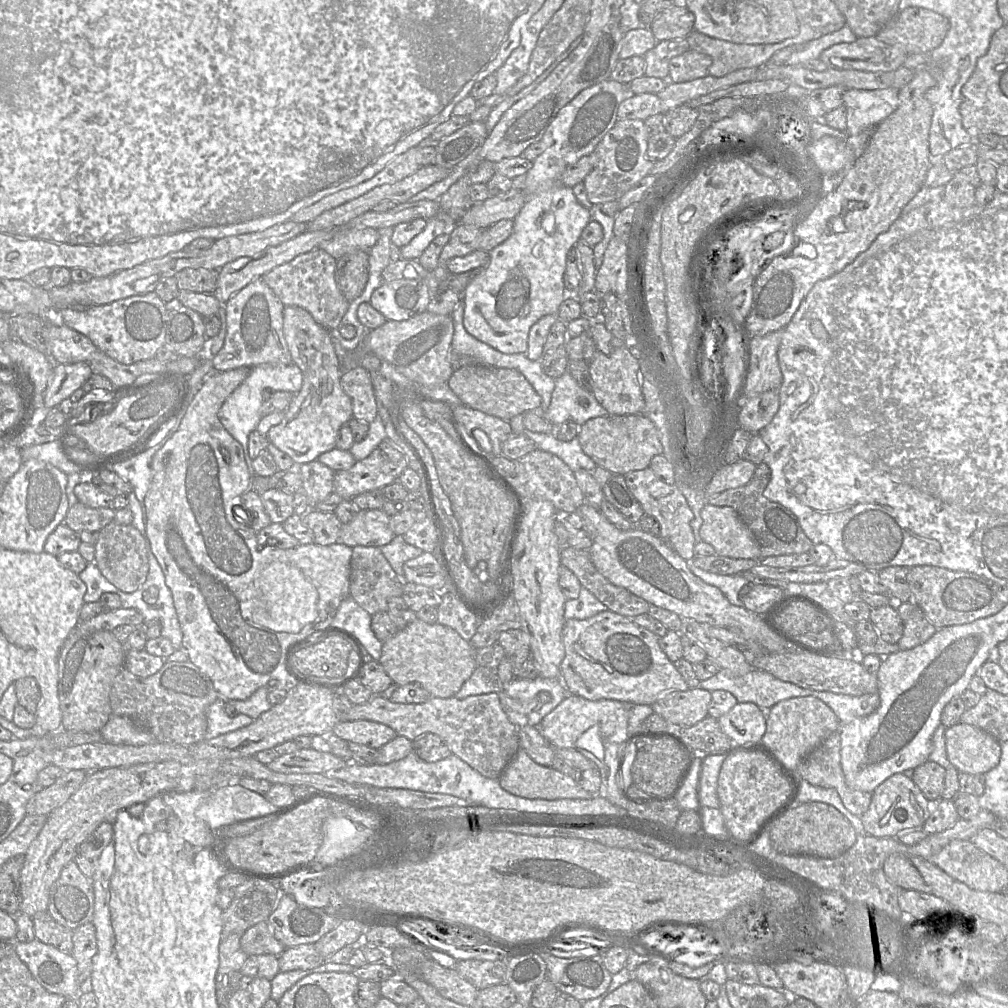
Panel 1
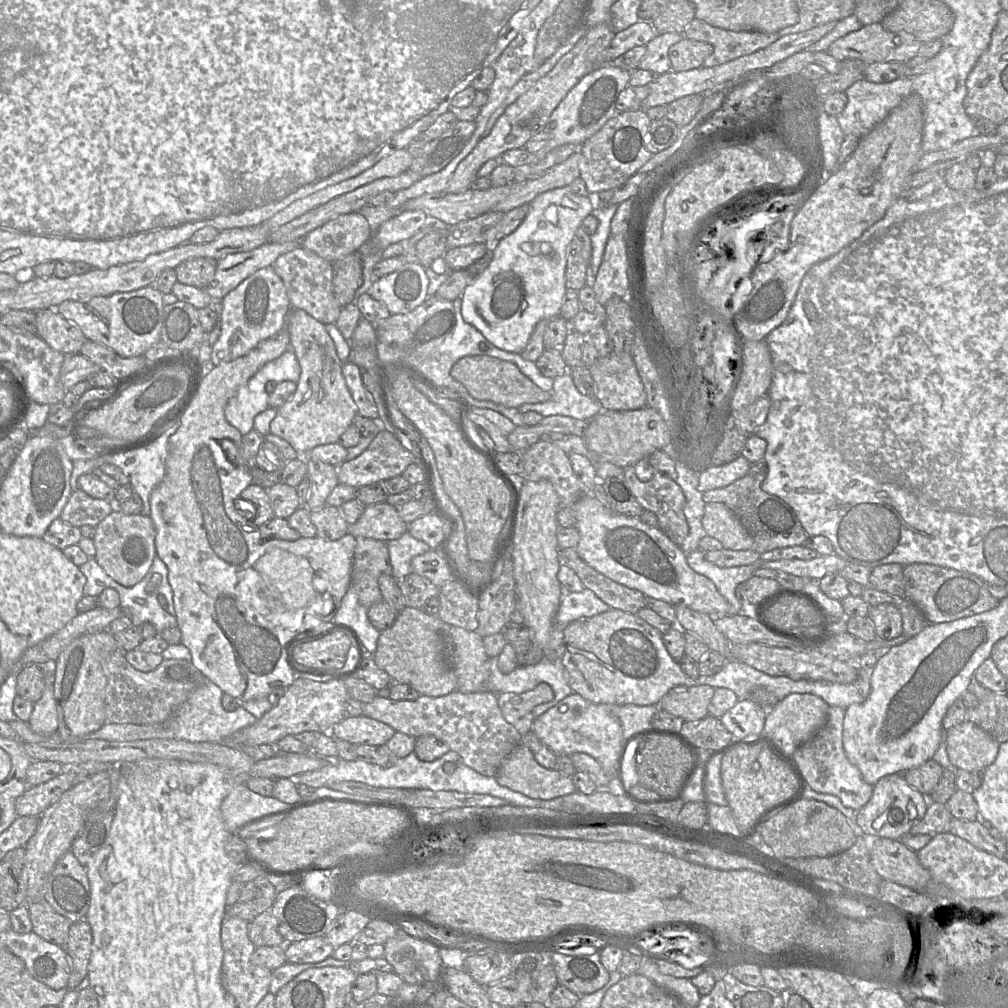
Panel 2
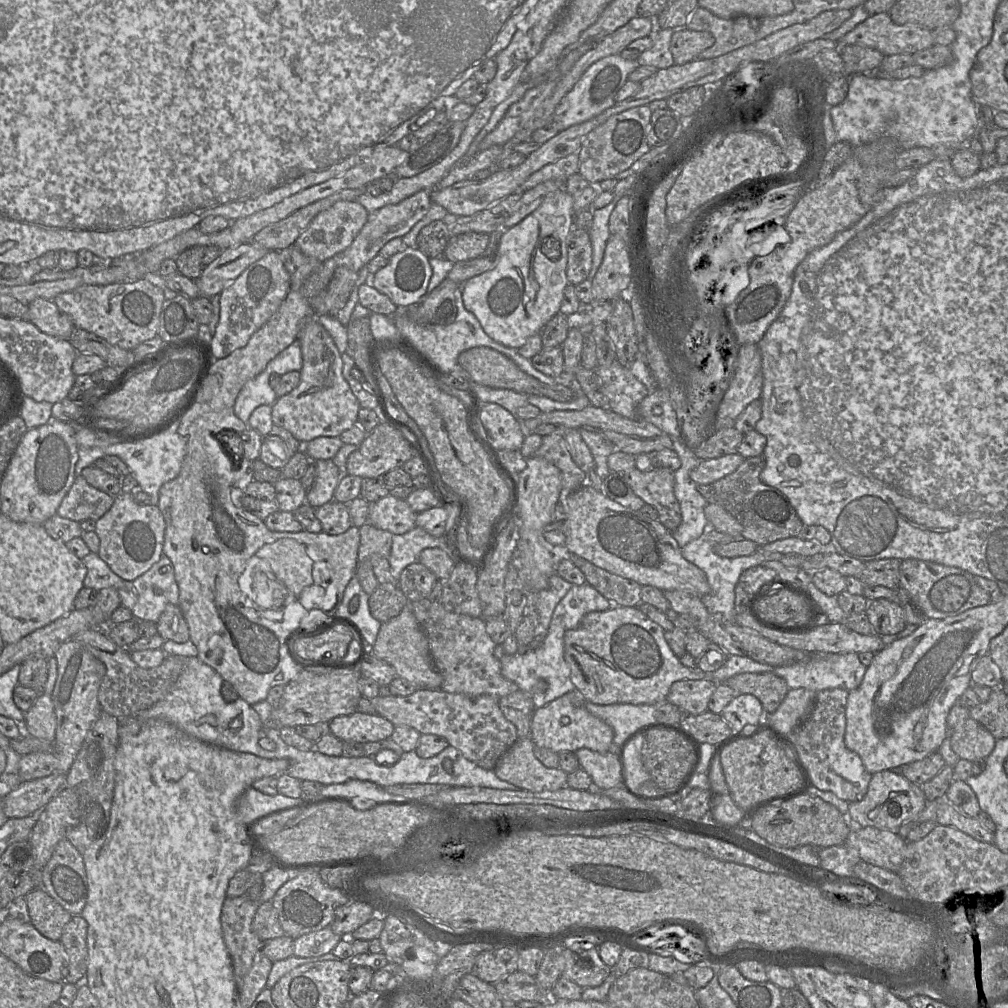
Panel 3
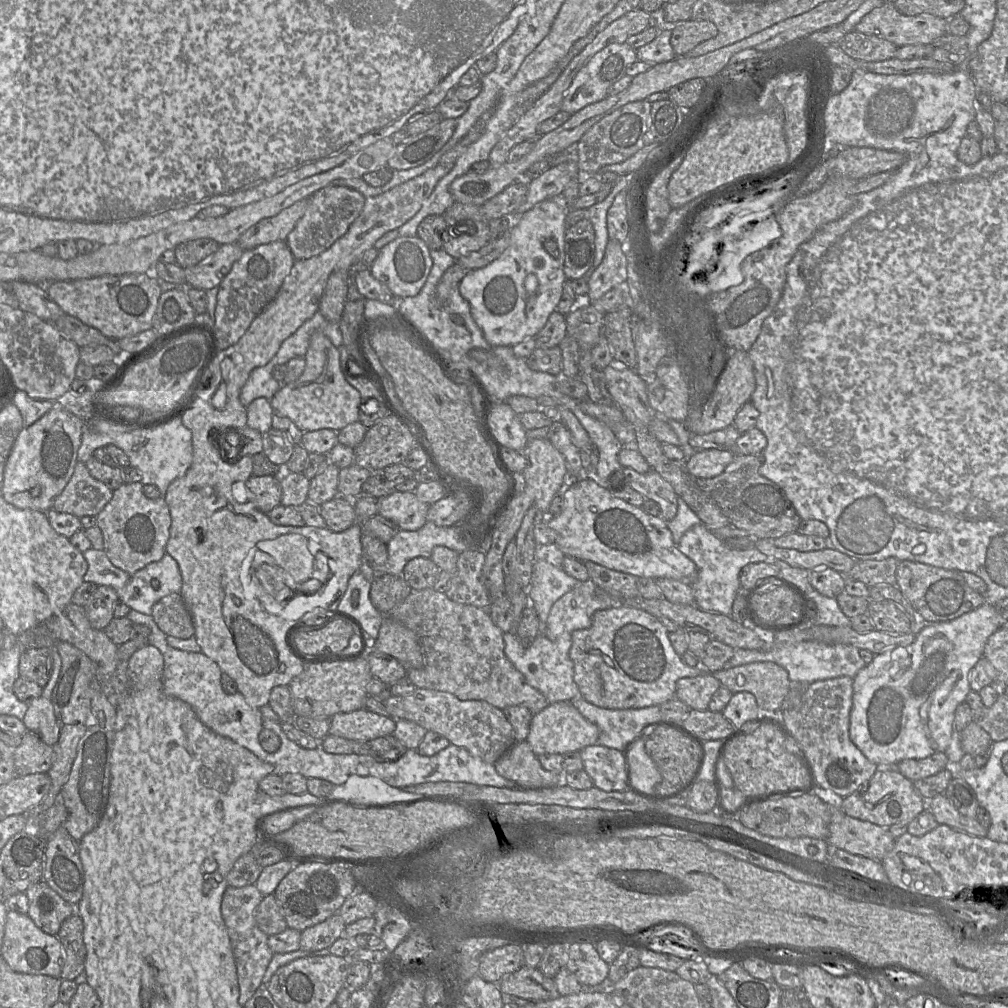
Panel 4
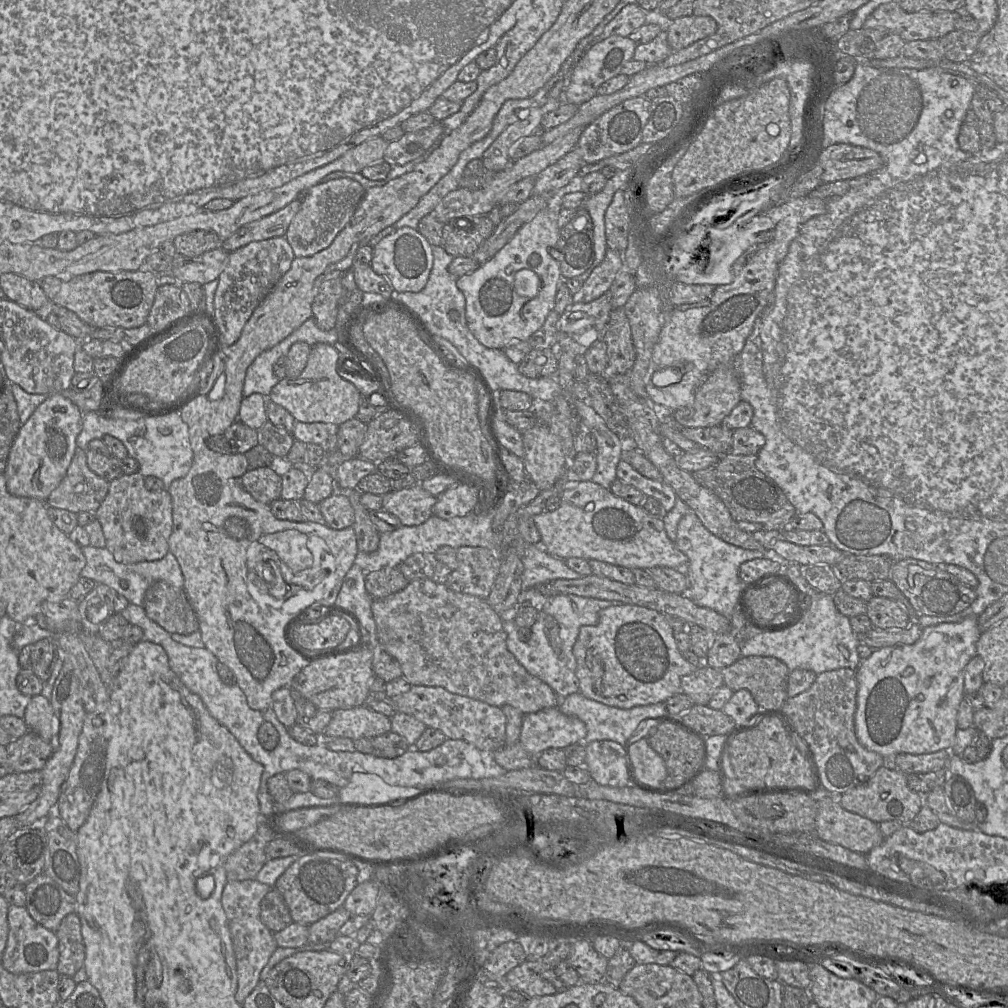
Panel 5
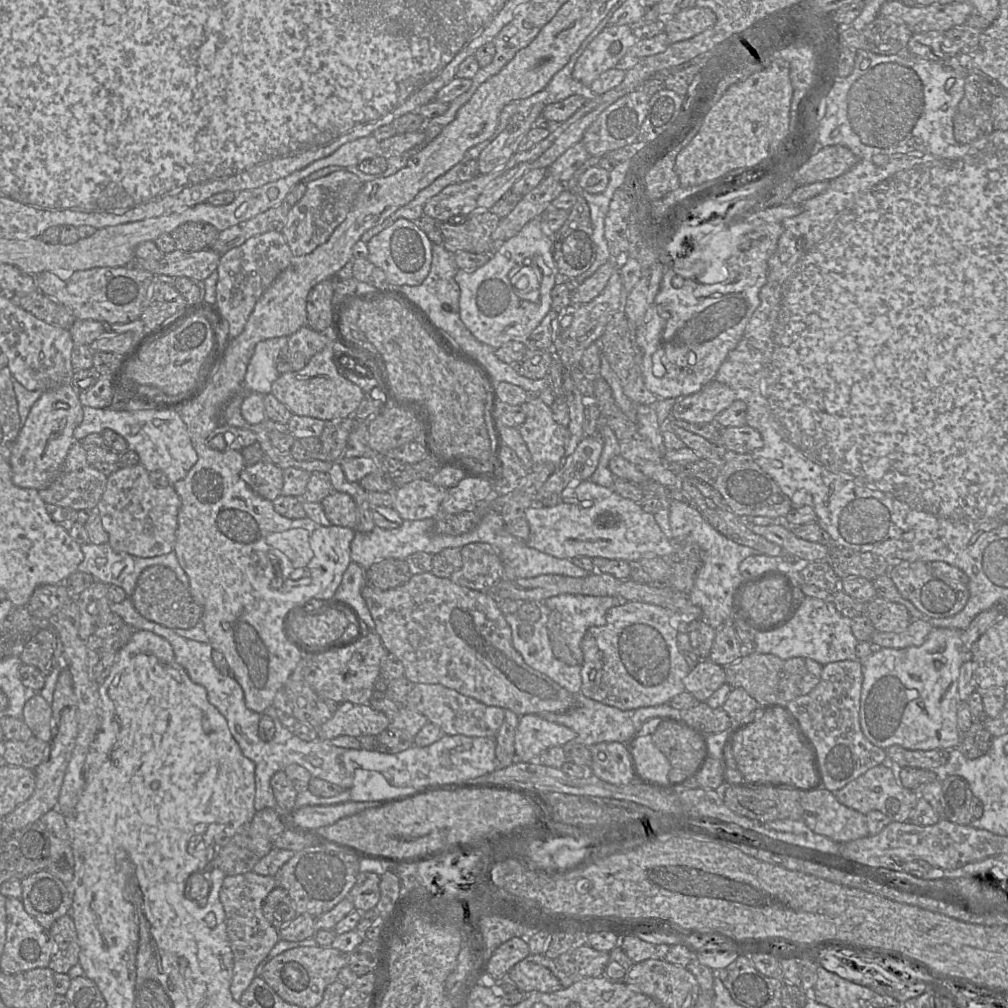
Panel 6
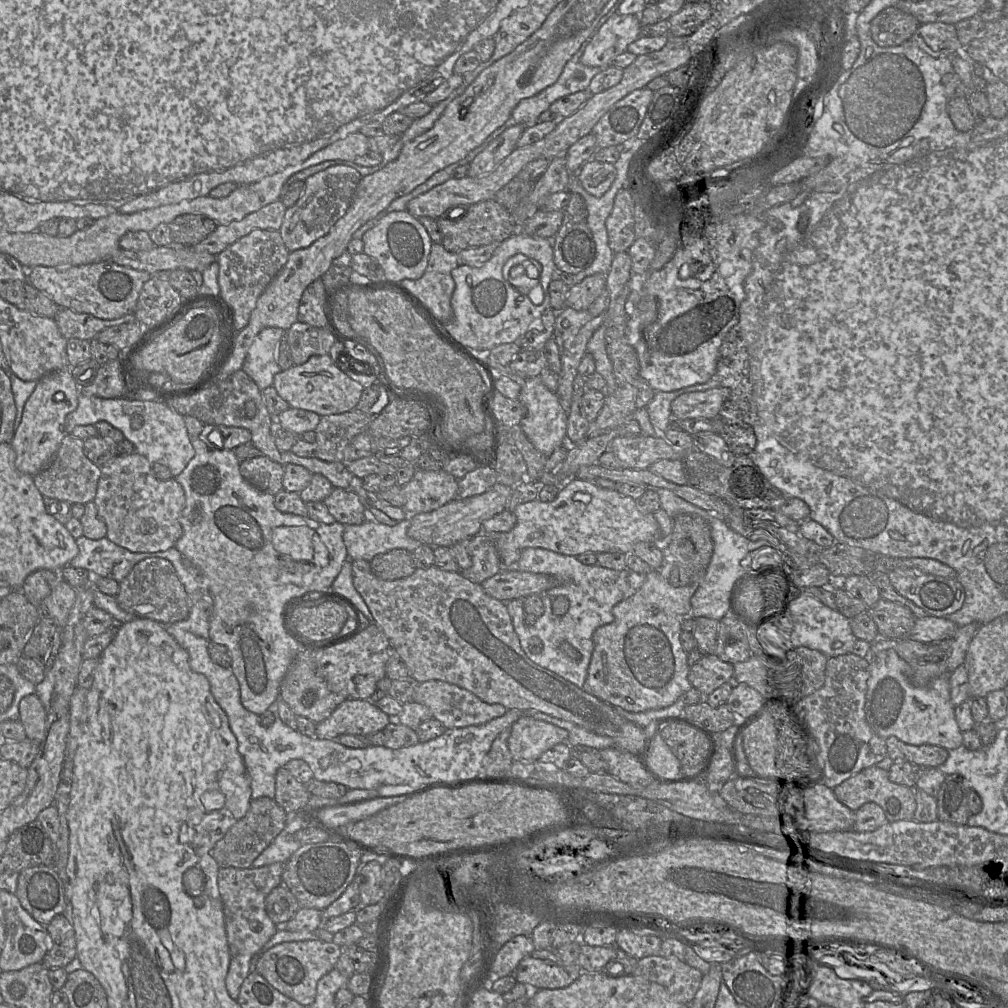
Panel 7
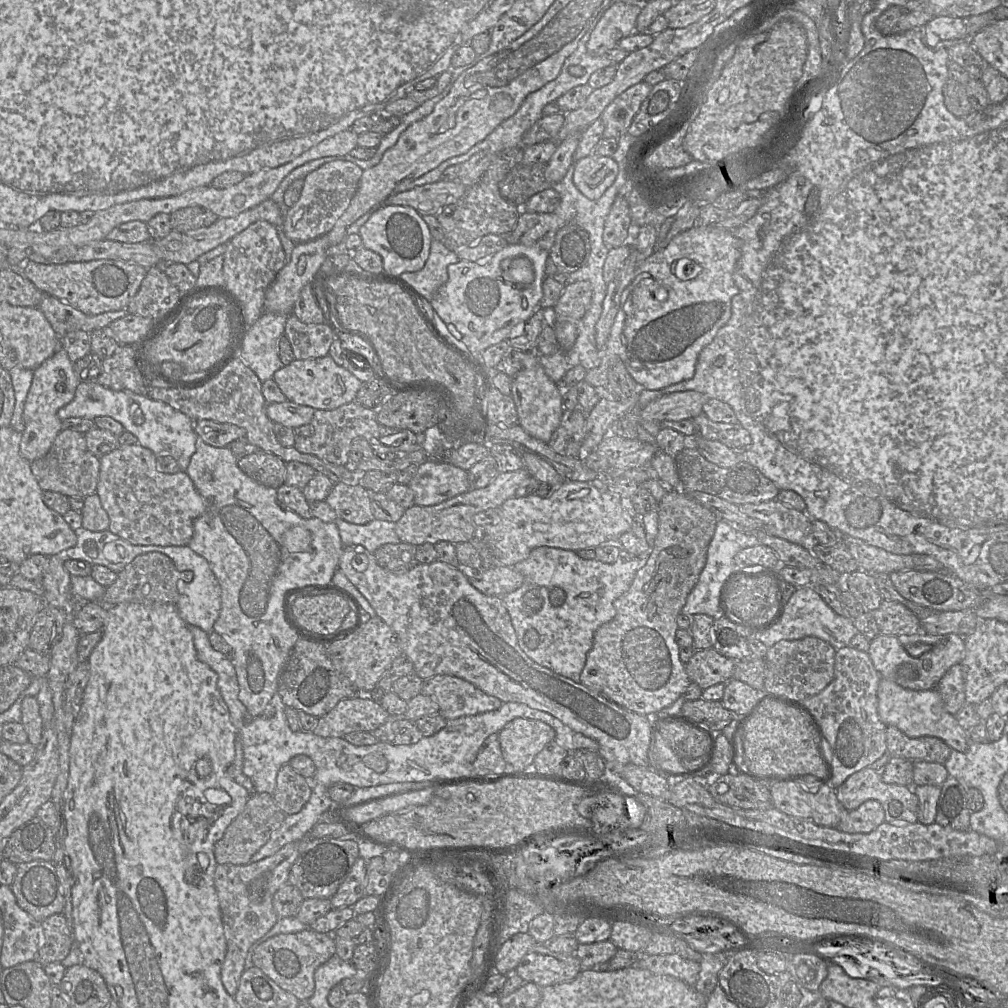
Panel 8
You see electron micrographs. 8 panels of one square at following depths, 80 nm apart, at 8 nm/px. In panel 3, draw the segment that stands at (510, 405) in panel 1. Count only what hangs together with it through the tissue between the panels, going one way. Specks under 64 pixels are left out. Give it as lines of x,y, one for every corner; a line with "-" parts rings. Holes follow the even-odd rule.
473,347
463,351
458,357
458,363
473,381
484,386
511,389
529,396
543,396
558,402
568,402
575,398
575,393
570,387
555,382
544,384
522,371
510,358
489,347

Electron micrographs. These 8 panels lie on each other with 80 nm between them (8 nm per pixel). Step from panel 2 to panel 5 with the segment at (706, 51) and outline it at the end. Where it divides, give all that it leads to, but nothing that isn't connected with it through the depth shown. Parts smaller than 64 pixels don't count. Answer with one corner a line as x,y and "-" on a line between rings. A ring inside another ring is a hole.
654,10
649,13
650,23
659,25
667,32
668,44
672,50
680,50
713,35
717,30
717,22
710,16
685,16
669,20
666,13

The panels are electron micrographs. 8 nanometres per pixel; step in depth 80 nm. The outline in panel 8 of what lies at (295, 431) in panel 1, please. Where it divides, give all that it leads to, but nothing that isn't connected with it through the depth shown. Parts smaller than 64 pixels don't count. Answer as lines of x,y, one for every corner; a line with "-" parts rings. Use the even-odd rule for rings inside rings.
329,355
305,360
294,359
290,364
283,365
277,370
273,379
287,400
310,406
315,410
332,410
354,401
362,384
357,377
339,366

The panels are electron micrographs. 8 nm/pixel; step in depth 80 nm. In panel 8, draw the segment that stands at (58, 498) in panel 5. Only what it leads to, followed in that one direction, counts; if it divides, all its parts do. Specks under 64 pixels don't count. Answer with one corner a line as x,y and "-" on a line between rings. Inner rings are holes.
62,429
48,453
31,462
30,466
43,491
59,492
67,497
82,499
96,493
100,461
88,450
84,434
80,432

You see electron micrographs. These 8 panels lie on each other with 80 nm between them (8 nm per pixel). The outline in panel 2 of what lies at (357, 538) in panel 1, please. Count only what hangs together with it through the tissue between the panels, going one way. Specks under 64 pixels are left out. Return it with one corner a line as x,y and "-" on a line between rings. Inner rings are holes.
386,501
367,505
358,520
349,525
348,533
382,541
399,538
408,525
401,518
398,509

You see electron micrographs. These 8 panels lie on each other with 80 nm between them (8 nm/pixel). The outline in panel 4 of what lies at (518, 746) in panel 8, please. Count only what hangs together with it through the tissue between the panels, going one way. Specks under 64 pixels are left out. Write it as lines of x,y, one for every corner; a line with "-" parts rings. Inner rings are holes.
569,701
550,703
537,714
533,714
526,741
534,754
560,754
580,751
594,745
599,737
598,727
585,719

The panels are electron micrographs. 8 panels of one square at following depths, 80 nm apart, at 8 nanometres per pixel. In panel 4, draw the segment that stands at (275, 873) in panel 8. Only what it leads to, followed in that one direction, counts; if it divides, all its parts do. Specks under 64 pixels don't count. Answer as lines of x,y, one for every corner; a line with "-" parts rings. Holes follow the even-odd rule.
255,884
242,887
228,885
221,903
221,914
234,954
239,984
239,1004
242,1007
245,1006
262,983
264,973
274,954
268,946
269,936
260,930
255,920
255,909
263,897

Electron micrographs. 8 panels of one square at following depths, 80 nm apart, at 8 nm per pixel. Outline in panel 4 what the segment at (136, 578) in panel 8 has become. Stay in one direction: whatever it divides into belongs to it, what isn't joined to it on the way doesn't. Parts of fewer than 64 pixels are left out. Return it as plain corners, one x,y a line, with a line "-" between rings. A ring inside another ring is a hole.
172,593
156,602
151,616
166,636
180,639
194,636
192,617
180,593

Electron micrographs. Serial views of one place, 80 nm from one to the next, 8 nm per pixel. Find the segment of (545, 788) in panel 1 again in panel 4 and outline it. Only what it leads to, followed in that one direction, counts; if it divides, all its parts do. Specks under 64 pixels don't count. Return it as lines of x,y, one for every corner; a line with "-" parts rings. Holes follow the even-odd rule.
526,740
514,743
494,767
500,776
515,782
516,788
539,789
563,782
563,773
545,770

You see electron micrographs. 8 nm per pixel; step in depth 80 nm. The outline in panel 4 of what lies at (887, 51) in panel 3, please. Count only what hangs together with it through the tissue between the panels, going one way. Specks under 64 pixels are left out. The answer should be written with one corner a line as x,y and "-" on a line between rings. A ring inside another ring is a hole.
884,2
883,5
865,15
854,30
863,34
883,38
899,48
906,45
932,44
935,40
947,33
948,21
949,20
927,14
906,16
896,9
894,3

